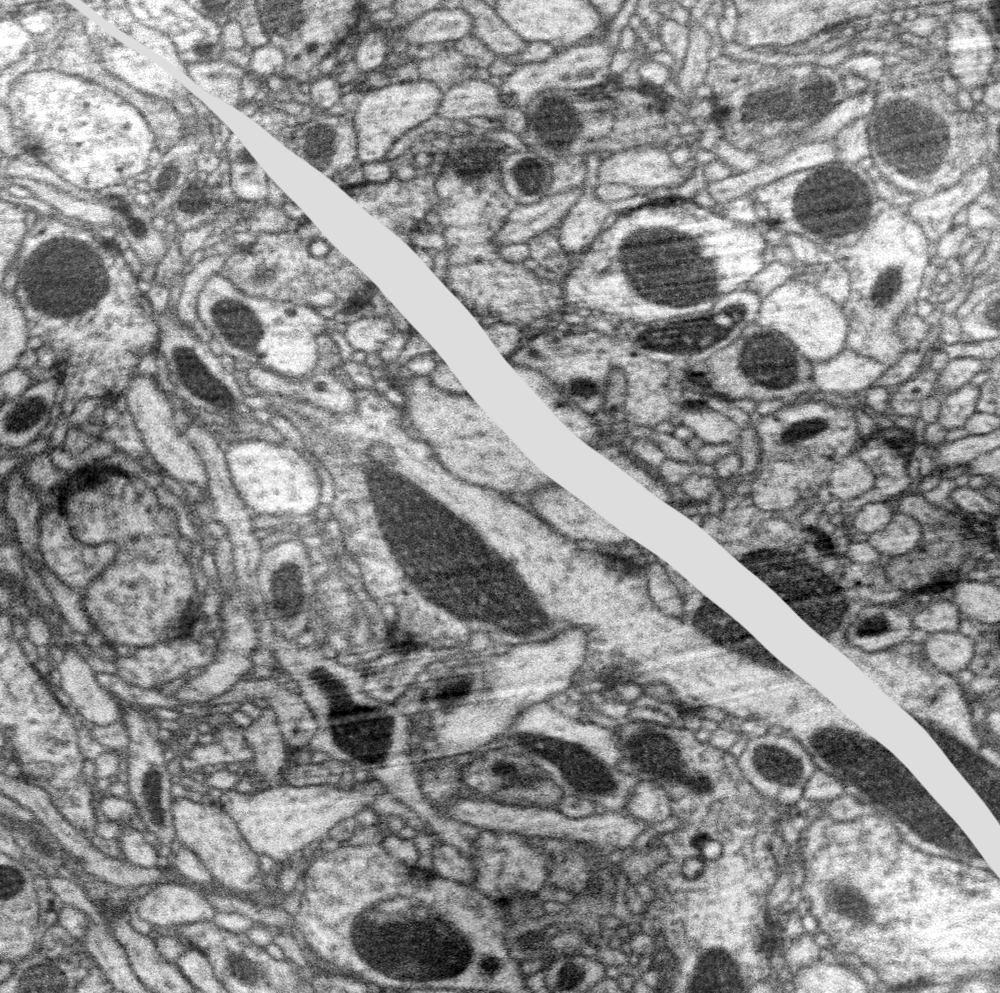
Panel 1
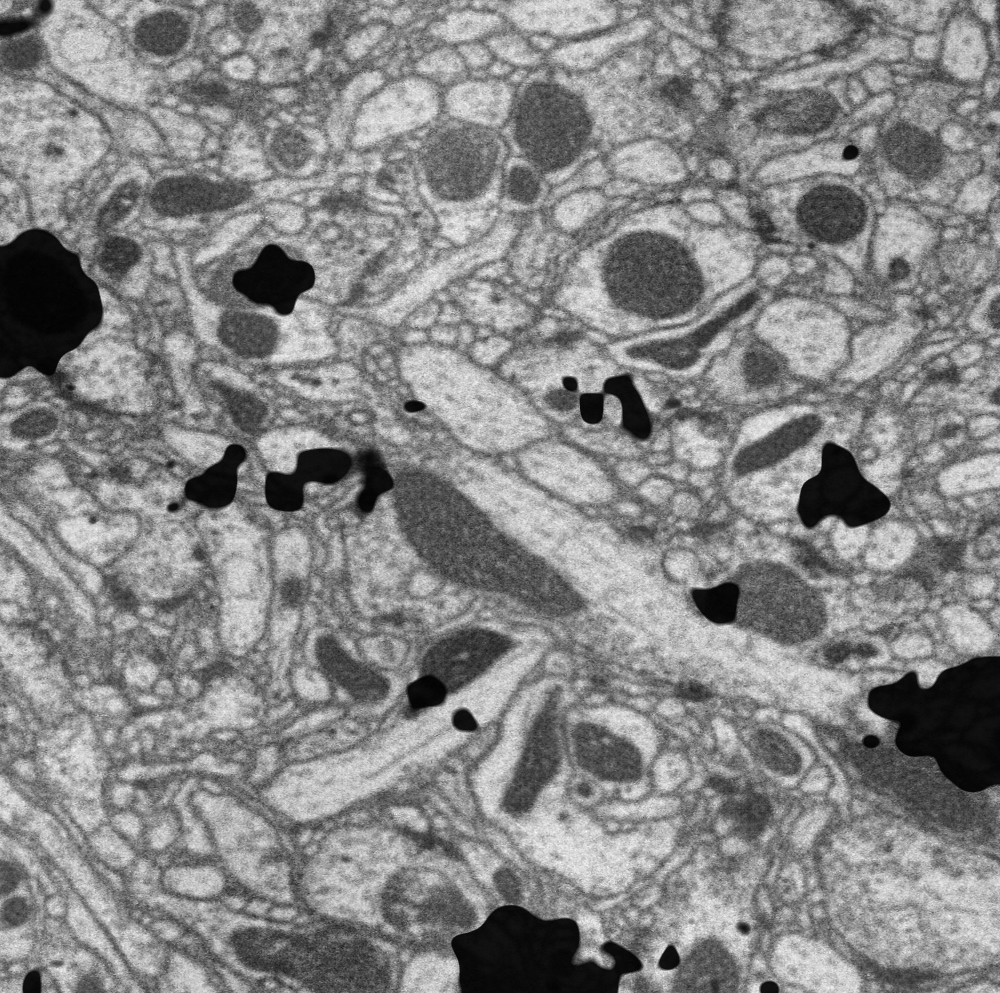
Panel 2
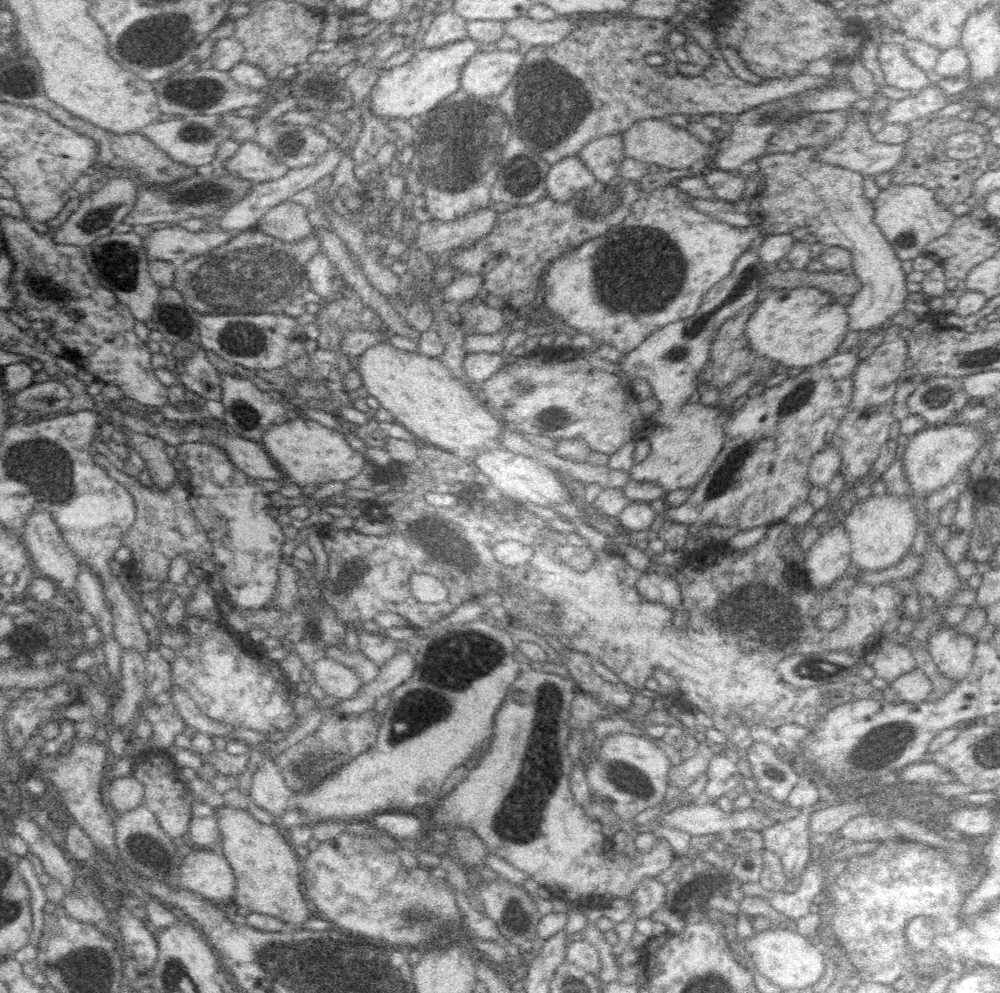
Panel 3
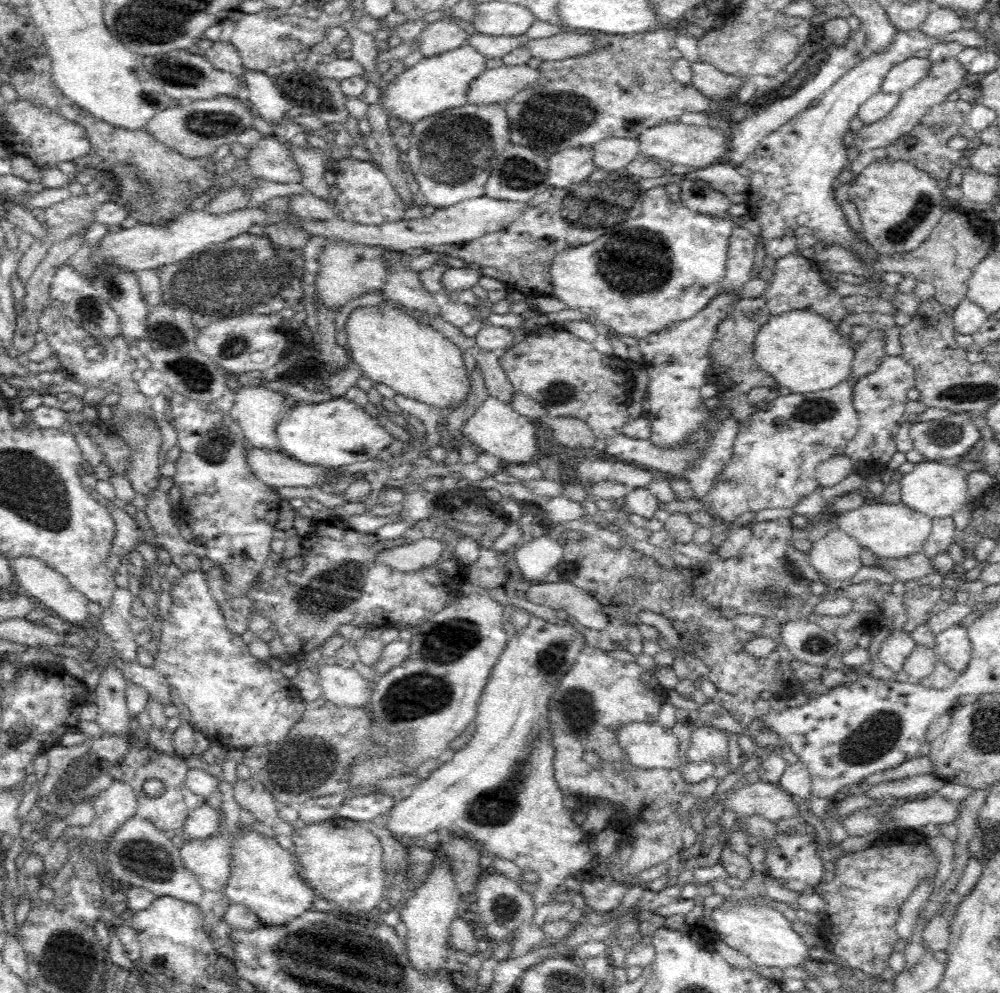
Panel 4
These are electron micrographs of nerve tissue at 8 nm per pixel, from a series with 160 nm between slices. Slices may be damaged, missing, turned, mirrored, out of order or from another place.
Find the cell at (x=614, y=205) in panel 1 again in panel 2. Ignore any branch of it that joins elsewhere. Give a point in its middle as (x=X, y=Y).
(x=577, y=213)

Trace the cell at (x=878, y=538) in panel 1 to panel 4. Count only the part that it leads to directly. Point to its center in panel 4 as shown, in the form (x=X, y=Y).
(x=892, y=532)

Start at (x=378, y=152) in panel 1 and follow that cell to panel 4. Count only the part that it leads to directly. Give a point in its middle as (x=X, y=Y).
(x=434, y=85)

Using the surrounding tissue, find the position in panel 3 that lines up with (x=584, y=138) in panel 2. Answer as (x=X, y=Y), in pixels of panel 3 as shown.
(x=581, y=123)

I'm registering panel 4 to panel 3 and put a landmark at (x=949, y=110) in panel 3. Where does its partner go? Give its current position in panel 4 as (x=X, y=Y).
(x=929, y=90)

